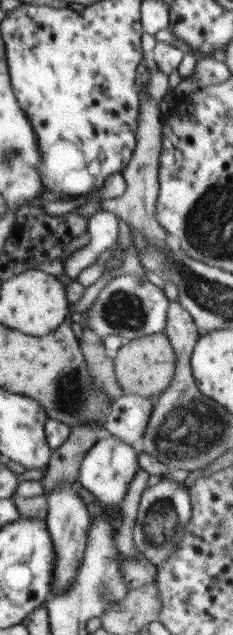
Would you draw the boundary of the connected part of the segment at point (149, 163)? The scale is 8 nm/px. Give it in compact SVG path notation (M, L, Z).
M161 70L149 72L149 80L140 94L140 110L136 130L136 147L133 151L129 164L122 170L126 182L126 189L123 196L113 200L102 200L101 208L109 211L127 222L133 232L141 232L145 236L145 242L157 246L159 250L167 252L172 246L171 237L157 220L155 220L156 204L159 192L159 156L163 150L163 121L160 103L166 94L170 92L169 76Z

